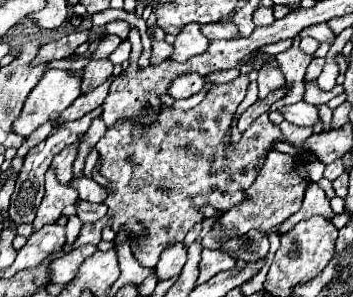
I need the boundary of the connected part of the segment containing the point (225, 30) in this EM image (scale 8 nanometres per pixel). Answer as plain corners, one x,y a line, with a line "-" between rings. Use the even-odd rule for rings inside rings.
218,21
218,23
208,23
202,27
202,33
214,41
214,39
236,39
238,37
238,27
234,21

